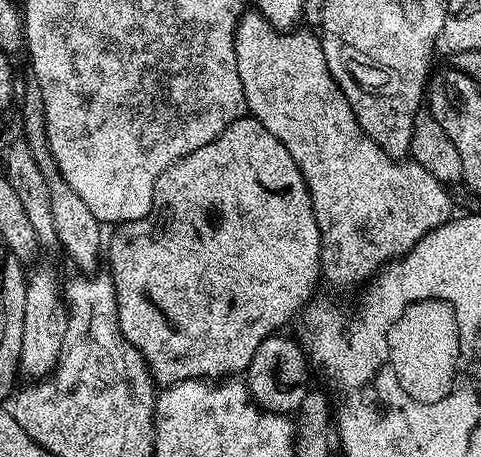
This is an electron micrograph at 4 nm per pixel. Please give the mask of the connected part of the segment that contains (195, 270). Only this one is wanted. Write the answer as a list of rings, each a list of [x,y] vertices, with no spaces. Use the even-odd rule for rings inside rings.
[[[244,114],[238,120],[233,121],[225,130],[221,130],[221,134],[217,134],[217,138],[213,138],[213,142],[201,146],[201,150],[193,150],[193,154],[185,154],[185,158],[181,158],[168,166],[161,174],[161,178],[157,178],[157,182],[155,183],[155,202],[150,216],[146,216],[143,220],[130,220],[124,224],[114,225],[112,232],[115,233],[112,234],[111,241],[108,239],[105,244],[105,264],[107,260],[105,268],[115,287],[117,322],[121,326],[121,334],[141,354],[141,358],[147,364],[147,369],[151,371],[152,380],[159,386],[176,384],[177,382],[185,382],[186,380],[201,380],[204,378],[211,382],[218,382],[224,378],[235,378],[240,374],[246,373],[249,362],[253,362],[253,354],[257,354],[257,346],[261,346],[261,342],[265,342],[267,336],[276,335],[282,329],[279,328],[282,324],[289,323],[298,312],[300,315],[306,309],[307,305],[312,303],[313,297],[316,295],[316,293],[314,294],[315,283],[320,283],[321,280],[321,269],[319,267],[319,227],[315,221],[315,212],[311,209],[311,195],[307,189],[305,178],[301,174],[297,162],[293,162],[289,150],[285,150],[282,142],[277,138],[273,138],[273,134],[269,134],[269,130],[265,130],[265,126],[261,126],[261,122],[257,122],[254,116],[250,114]]]

